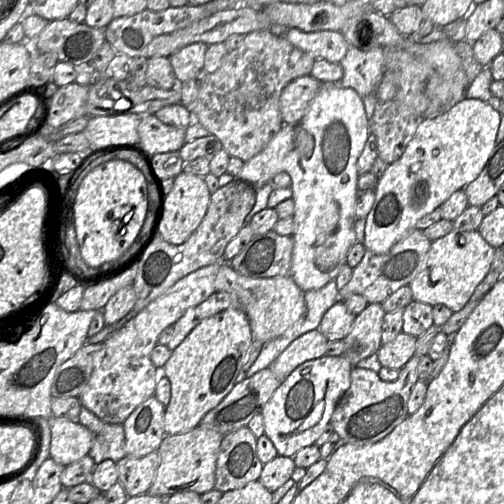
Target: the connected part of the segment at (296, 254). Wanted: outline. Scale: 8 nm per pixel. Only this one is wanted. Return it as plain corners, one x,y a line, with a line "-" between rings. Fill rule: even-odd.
338,83
322,84
302,119
296,124
284,125
263,150
244,163
235,176
255,188
271,183
280,172
286,172
291,177
295,230
292,235
294,246
289,275
304,292
320,289
335,280
346,264
350,248
357,242
354,229
359,175
357,161
369,135
370,121
365,113
363,98
352,88
345,88
-
299,125
314,138
314,150
309,158
302,157
295,147
295,133

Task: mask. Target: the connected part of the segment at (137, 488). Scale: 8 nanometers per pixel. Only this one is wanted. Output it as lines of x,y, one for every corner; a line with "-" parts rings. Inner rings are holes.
157,451
141,458
124,457
117,463
118,483
120,483
128,497
148,493
157,469
160,457

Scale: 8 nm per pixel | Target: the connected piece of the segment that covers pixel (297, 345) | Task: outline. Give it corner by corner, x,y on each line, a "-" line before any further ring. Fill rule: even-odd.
319,329
306,332
292,341
268,368
284,380
302,363
324,356
327,343

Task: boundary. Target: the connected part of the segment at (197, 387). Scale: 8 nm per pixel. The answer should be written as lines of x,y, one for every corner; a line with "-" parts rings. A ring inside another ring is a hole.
230,307
198,324
182,343
172,351
161,374
171,384
171,398
164,412
166,435
183,434
197,427
202,418
215,408
239,382
239,375
248,360
254,341
249,319
241,307

